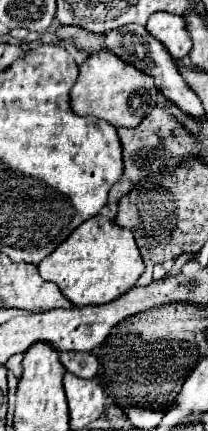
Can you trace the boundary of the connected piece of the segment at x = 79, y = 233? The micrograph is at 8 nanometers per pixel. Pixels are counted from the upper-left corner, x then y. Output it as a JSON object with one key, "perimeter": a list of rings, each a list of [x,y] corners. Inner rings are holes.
{"perimeter":[[[104,215],[84,221],[62,245],[58,245],[54,253],[50,253],[50,257],[38,263],[40,277],[56,283],[62,295],[68,297],[76,307],[104,305],[114,301],[138,281],[142,271],[144,263],[130,229],[118,227]]]}

